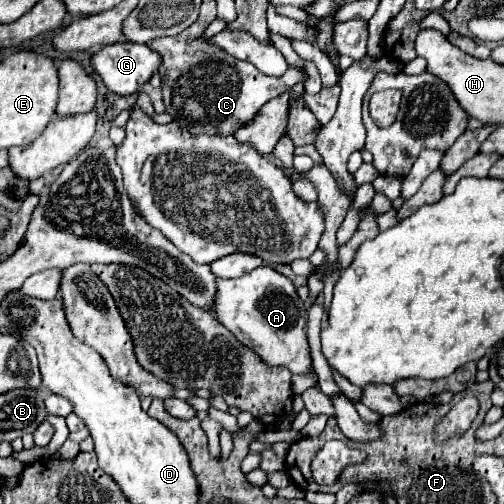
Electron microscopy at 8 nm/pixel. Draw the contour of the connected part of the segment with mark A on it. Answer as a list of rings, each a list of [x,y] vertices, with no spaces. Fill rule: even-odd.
[[[260,266],[234,280],[216,280],[216,300],[208,312],[212,312],[216,320],[236,336],[236,340],[252,348],[264,364],[286,366],[292,374],[312,372],[304,302],[298,298],[294,284],[270,266]]]

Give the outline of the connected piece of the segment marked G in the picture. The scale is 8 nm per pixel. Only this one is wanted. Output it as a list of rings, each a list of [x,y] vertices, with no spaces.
[[[116,42],[116,44],[102,46],[98,52],[94,52],[90,64],[110,92],[128,96],[128,94],[136,94],[150,80],[150,76],[156,74],[156,68],[160,66],[160,56],[154,50],[150,50],[146,44]]]

